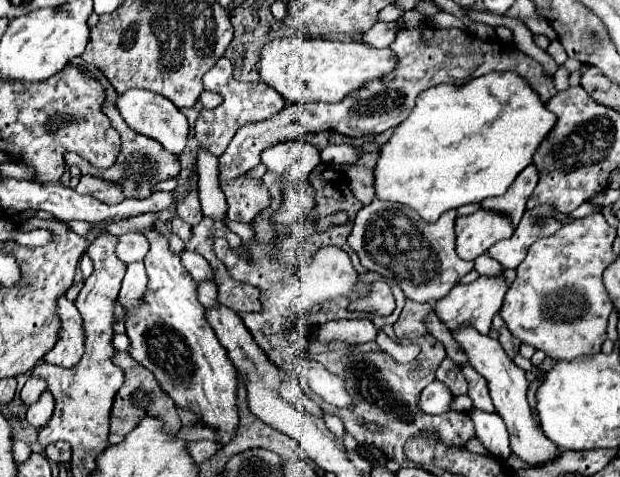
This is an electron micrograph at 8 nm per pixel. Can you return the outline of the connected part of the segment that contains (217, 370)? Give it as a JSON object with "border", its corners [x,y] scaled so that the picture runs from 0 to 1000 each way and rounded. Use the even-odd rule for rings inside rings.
{"border":[[[240,480],[234,484],[234,497],[244,509],[244,522],[234,539],[234,564],[240,581],[240,606],[234,614],[234,644],[221,656],[215,656],[205,673],[205,702],[211,711],[208,740],[211,748],[237,769],[263,820],[292,853],[311,862],[321,883],[327,883],[334,895],[344,895],[353,904],[353,929],[366,933],[376,916],[376,904],[382,895],[382,853],[379,853],[379,828],[382,828],[382,774],[366,748],[366,736],[360,723],[353,723],[344,690],[334,681],[327,656],[331,644],[318,631],[318,593],[305,577],[305,568],[292,556],[289,535],[279,535],[273,526],[273,505],[256,484]]]}

